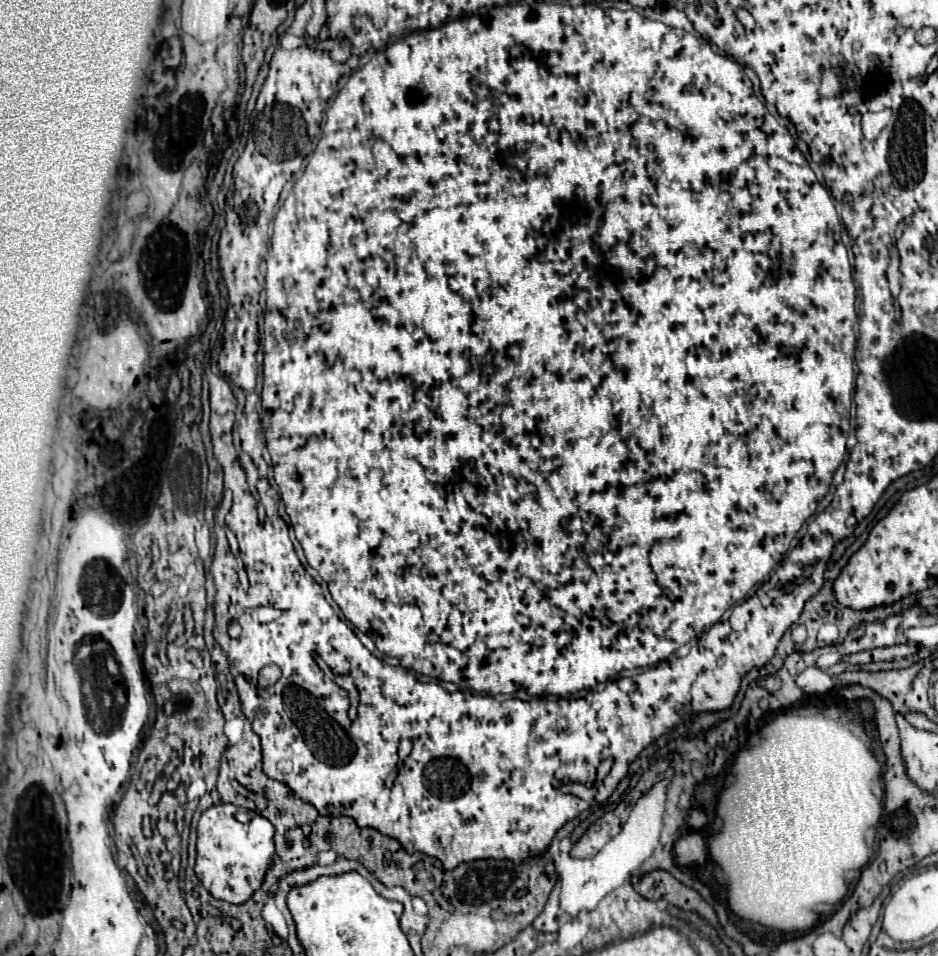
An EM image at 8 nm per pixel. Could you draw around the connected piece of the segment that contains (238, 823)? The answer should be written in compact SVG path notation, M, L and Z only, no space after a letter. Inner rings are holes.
M214 804L198 820L196 866L194 872L202 886L218 900L244 904L262 884L274 856L274 826L260 814L234 806ZM236 814L246 814L242 820Z

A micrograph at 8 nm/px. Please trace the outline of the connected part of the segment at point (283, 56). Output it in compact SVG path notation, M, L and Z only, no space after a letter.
M304 44L294 50L278 48L272 56L270 72L268 72L268 78L266 78L262 90L260 90L255 108L263 110L267 105L282 102L298 108L302 112L306 124L320 124L324 106L326 106L328 98L336 92L338 82L344 72L348 72L348 64L334 62L328 52L318 48L318 44L314 44L314 46Z

